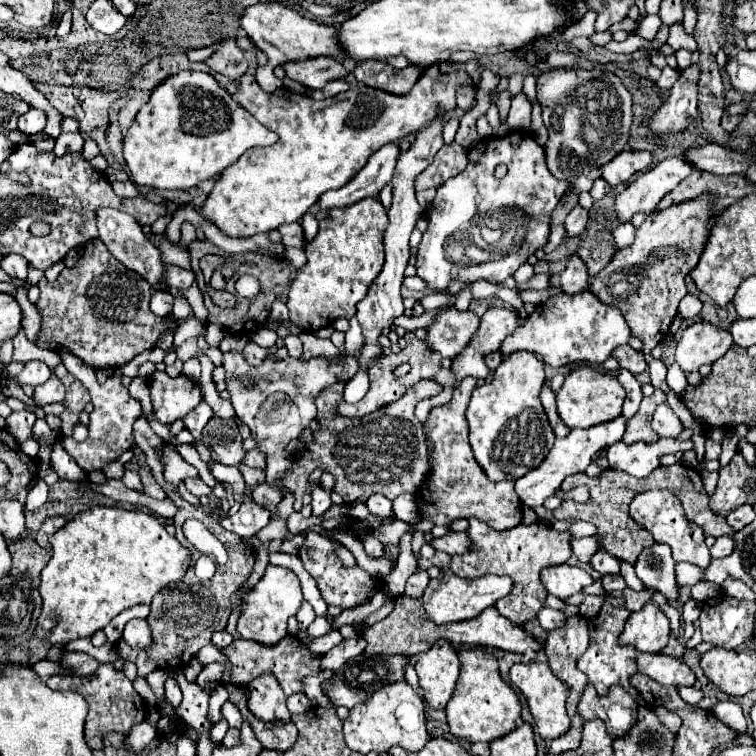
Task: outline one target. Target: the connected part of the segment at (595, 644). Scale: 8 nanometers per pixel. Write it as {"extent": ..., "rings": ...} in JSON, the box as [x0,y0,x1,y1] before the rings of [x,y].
{"extent":[578,603,638,695],"rings":[[[604,603],[600,615],[594,621],[588,621],[590,645],[588,645],[588,651],[578,657],[578,669],[588,677],[588,681],[594,685],[594,689],[600,695],[606,695],[612,685],[622,685],[630,695],[632,695],[632,691],[636,691],[630,685],[630,675],[634,675],[638,671],[636,669],[636,649],[634,647],[622,647],[618,643],[618,637],[624,629],[628,615],[630,613],[626,609],[618,609],[618,607],[612,607],[610,603]]]}

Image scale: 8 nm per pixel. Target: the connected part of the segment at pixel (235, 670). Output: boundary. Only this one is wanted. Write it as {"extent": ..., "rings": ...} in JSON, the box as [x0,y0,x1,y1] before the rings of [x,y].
{"extent":[224,635,324,695],"rings":[[[286,635],[280,643],[276,645],[262,645],[258,641],[248,641],[248,639],[238,639],[234,641],[230,647],[224,649],[224,653],[228,655],[230,663],[232,663],[232,683],[238,687],[246,687],[254,677],[258,677],[260,673],[274,673],[284,689],[284,693],[296,695],[296,693],[304,693],[304,677],[314,675],[314,673],[322,673],[324,669],[320,667],[322,663],[322,655],[314,655],[310,653],[310,649],[306,649],[296,637]]]}

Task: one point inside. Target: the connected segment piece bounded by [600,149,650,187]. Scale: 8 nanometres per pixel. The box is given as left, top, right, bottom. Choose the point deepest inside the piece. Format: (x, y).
(622, 168)

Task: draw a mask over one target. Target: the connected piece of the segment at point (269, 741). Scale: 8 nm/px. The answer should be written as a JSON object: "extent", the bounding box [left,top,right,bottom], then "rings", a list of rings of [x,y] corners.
{"extent":[248,717,298,751],"rings":[[[256,717],[248,719],[256,739],[266,747],[266,749],[276,749],[276,751],[286,751],[294,747],[294,741],[298,739],[298,729],[292,721],[282,723],[282,721],[262,721]]]}

